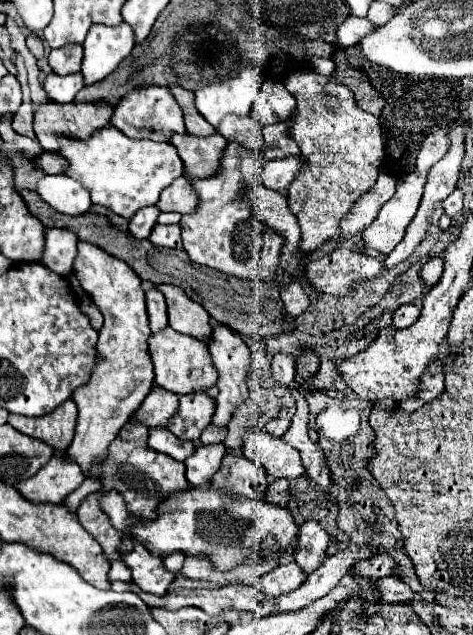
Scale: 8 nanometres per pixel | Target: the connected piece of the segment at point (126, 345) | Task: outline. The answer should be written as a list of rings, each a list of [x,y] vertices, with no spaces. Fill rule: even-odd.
[[[80,240],[78,256],[74,260],[74,274],[104,316],[104,326],[98,338],[100,360],[96,362],[88,384],[80,386],[72,396],[78,406],[78,426],[74,442],[66,450],[70,458],[74,458],[82,466],[84,474],[88,474],[94,460],[100,462],[106,456],[108,444],[116,438],[118,430],[134,416],[136,408],[142,404],[152,388],[154,370],[148,354],[148,338],[152,332],[144,304],[146,300],[142,280],[138,280],[128,264],[122,264],[122,260],[114,260],[114,256],[102,252],[102,248]]]

